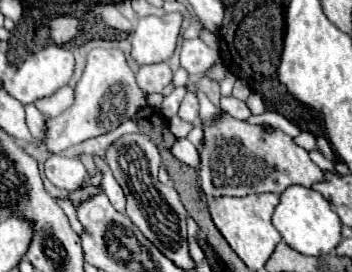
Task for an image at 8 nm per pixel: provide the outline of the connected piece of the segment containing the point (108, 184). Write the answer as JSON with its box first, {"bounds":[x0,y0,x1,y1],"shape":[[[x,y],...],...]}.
{"bounds":[95,159,125,213],"shape":[[[95,159],[95,165],[97,165],[97,169],[101,169],[101,171],[105,171],[105,179],[103,179],[103,191],[105,191],[105,195],[109,197],[109,201],[111,201],[111,205],[119,211],[119,213],[125,213],[125,193],[123,193],[123,189],[121,189],[121,185],[117,183],[117,179],[113,177],[113,173],[111,173],[111,169],[107,167],[107,163],[103,161],[103,159]]]}

